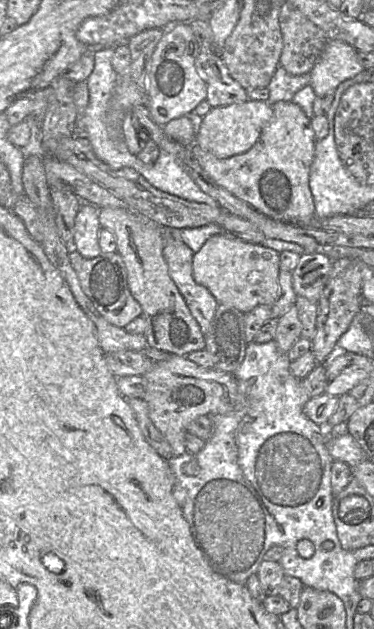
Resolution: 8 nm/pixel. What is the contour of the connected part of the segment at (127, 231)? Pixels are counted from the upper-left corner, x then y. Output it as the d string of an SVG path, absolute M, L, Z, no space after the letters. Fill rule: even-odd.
M113 207L99 208L99 222L115 236L117 252L126 268L129 290L142 307L148 346L180 356L205 349L206 337L169 275L163 255L163 227L154 222L142 222L128 210Z

